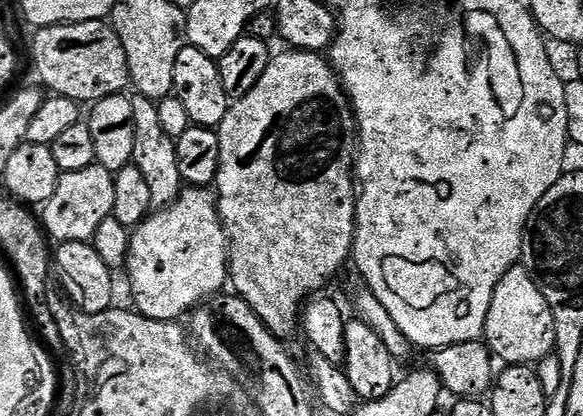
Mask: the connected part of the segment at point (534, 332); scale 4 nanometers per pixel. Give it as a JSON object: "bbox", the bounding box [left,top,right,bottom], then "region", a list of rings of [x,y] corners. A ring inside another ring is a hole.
{"bbox":[482,265,555,365],"region":[[[522,265],[511,267],[498,281],[494,297],[490,297],[490,313],[486,313],[482,339],[504,365],[535,365],[555,352],[554,317],[550,305],[546,305],[542,289],[534,285],[534,277],[530,277]]]}

